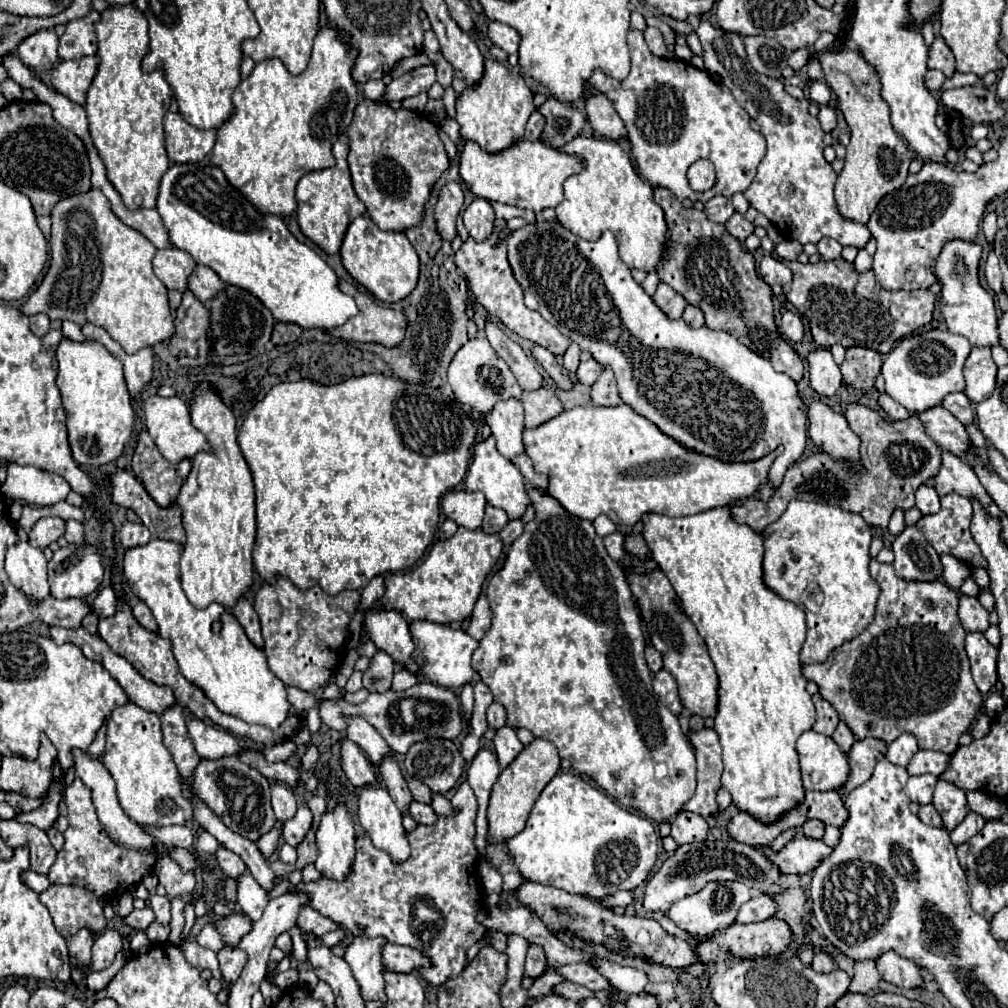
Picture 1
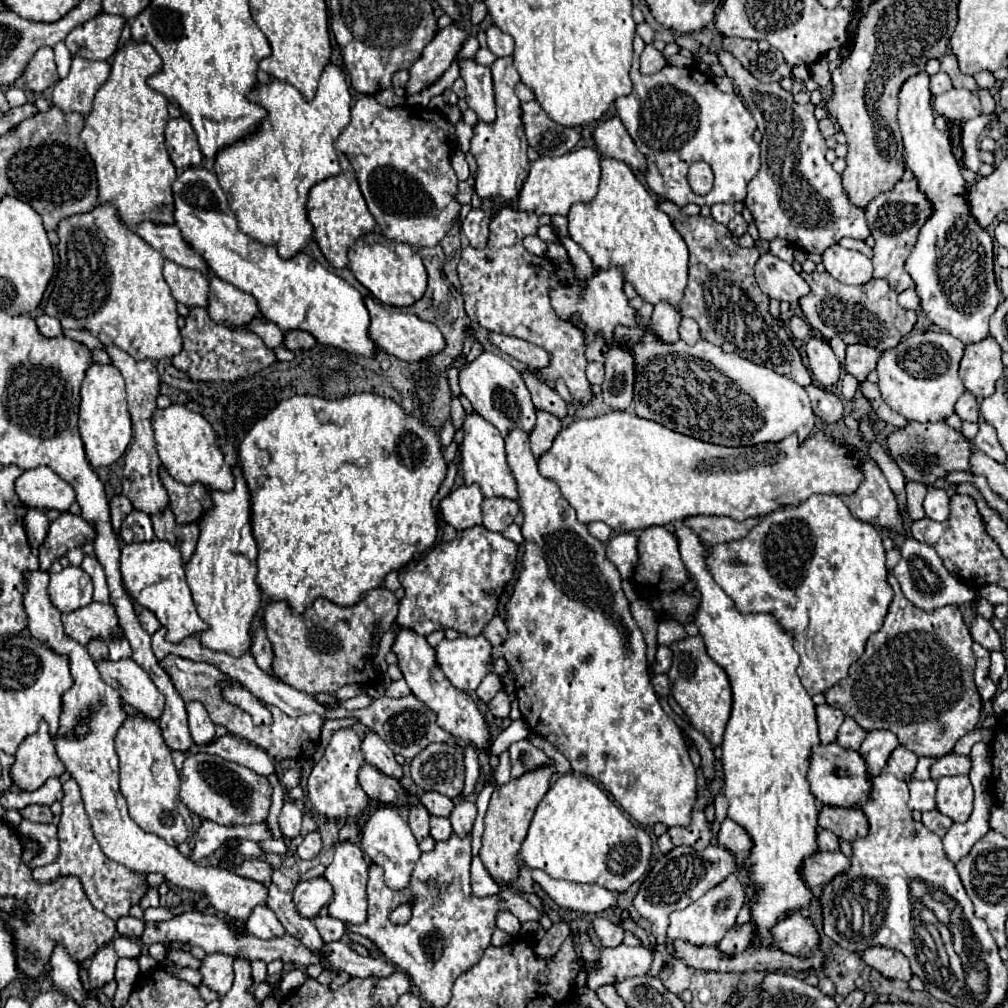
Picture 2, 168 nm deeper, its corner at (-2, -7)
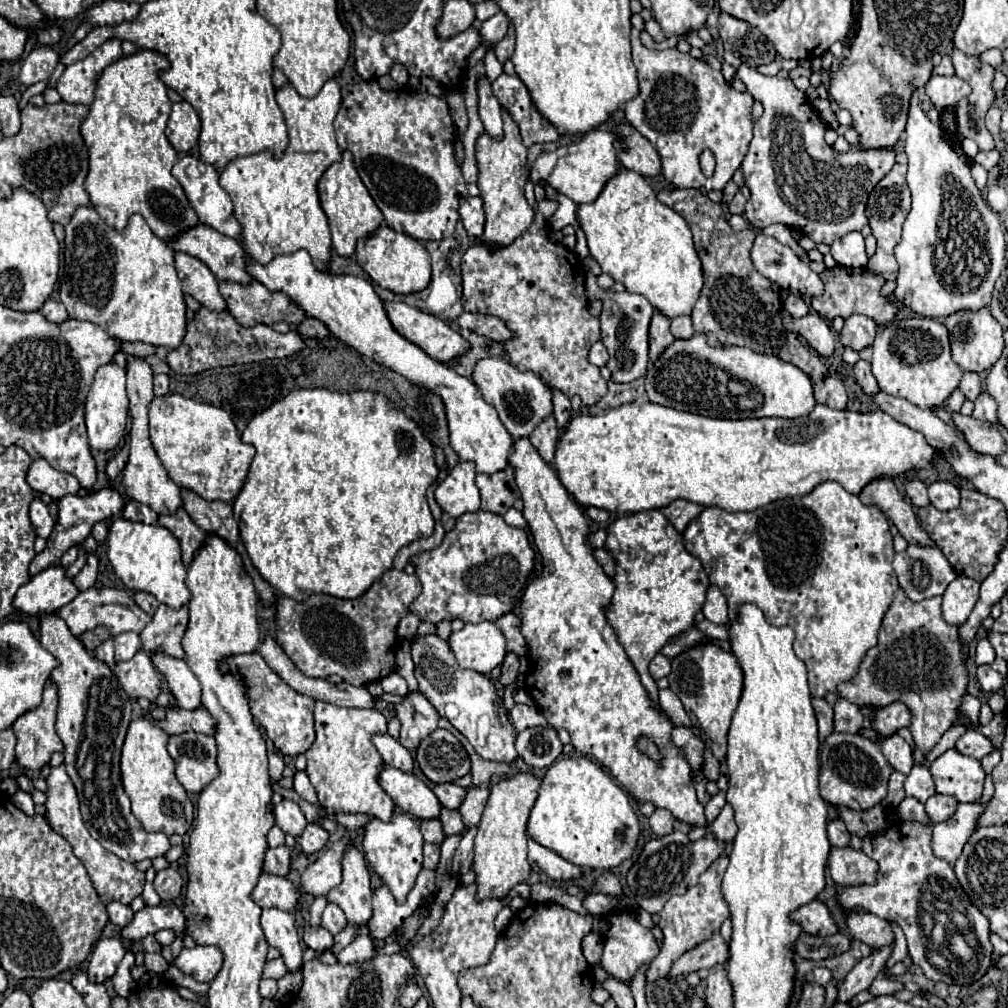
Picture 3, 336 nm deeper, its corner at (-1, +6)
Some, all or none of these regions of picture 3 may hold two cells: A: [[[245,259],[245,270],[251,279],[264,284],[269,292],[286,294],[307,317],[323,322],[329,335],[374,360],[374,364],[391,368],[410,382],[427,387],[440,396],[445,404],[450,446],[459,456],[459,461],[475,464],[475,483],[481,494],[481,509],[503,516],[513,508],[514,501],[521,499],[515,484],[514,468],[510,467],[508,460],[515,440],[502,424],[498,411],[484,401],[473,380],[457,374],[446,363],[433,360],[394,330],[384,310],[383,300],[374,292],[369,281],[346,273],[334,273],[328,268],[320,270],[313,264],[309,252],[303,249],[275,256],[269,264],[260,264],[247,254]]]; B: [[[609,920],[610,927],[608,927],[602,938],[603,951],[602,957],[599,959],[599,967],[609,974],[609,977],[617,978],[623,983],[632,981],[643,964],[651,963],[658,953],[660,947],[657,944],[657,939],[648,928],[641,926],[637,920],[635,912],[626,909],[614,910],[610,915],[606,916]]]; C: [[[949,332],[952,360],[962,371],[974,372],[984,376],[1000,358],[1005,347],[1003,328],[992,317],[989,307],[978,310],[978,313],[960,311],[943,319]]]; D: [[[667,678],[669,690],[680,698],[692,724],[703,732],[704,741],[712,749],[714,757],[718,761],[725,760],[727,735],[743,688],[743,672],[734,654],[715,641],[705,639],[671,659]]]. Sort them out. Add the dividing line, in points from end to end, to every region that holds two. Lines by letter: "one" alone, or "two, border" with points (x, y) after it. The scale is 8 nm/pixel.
A: two, border (509, 465), (494, 473), (477, 473)
B: one
C: one
D: one

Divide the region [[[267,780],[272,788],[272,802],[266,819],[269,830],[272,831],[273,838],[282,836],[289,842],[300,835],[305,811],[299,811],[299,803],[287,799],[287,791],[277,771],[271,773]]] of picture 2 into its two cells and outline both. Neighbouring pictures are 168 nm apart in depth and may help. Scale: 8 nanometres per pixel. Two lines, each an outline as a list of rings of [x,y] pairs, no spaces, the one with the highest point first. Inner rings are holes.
[[[277,771],[271,773],[271,775],[267,777],[267,780],[269,780],[269,784],[271,784],[272,788],[272,802],[266,820],[269,830],[273,833],[273,838],[280,838],[282,833],[279,827],[278,818],[281,808],[283,808],[285,800],[287,799],[287,791],[281,783],[280,775]]]
[[[286,799],[278,818],[282,837],[285,838],[287,842],[300,835],[302,817],[305,811],[303,811],[303,809],[299,811],[299,807],[297,806],[300,806],[299,803]]]

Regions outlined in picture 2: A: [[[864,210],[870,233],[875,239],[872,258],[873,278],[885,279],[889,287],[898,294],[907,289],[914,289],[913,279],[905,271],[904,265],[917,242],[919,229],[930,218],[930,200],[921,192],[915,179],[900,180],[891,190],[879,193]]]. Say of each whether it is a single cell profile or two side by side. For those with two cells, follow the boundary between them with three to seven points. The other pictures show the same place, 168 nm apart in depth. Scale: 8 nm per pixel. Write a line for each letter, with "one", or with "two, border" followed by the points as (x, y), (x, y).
A: one

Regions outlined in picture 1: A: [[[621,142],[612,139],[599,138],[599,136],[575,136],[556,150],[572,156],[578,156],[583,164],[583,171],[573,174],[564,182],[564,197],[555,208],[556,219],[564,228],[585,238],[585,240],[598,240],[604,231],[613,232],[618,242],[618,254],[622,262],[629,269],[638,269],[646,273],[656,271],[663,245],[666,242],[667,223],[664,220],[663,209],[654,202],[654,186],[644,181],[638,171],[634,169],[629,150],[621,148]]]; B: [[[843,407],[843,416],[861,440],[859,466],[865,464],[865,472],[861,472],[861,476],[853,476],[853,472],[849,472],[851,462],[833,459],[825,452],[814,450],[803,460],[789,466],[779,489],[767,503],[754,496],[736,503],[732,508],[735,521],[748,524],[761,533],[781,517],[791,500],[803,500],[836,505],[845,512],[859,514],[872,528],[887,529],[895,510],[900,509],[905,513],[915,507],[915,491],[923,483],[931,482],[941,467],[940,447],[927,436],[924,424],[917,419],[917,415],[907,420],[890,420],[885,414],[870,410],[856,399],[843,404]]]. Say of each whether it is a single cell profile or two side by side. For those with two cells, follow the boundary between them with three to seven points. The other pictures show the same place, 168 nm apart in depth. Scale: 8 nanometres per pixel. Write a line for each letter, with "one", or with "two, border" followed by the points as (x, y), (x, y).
A: one
B: one

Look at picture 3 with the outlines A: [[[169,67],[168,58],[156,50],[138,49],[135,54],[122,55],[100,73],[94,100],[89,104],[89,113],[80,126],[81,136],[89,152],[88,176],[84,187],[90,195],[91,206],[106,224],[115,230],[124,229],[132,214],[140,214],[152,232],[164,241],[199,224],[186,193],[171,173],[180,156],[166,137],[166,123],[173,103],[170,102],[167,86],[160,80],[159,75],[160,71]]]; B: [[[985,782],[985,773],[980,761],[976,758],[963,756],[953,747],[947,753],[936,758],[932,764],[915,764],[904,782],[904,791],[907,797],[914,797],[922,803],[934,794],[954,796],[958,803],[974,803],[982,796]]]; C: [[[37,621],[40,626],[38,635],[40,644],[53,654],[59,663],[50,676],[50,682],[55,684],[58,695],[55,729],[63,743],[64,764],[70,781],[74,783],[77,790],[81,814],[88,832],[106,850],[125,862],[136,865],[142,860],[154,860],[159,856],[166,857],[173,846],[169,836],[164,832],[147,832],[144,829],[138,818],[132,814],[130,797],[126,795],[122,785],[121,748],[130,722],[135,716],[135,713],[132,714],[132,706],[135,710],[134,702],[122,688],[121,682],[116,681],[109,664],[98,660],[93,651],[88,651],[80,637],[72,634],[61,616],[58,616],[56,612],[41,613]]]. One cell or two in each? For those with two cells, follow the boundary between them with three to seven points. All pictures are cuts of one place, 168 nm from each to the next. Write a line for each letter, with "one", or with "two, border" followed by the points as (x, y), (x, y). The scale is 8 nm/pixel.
A: one
B: two, border (929, 765), (929, 771), (937, 793)
C: one

